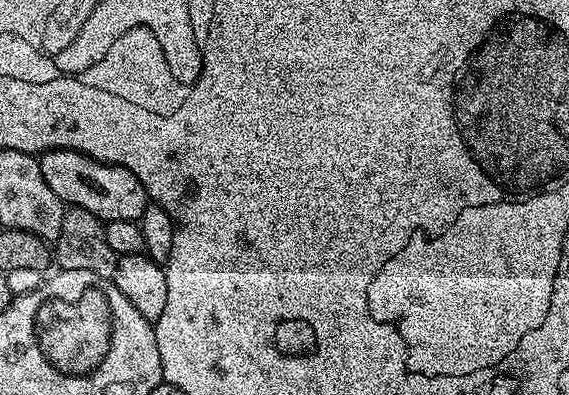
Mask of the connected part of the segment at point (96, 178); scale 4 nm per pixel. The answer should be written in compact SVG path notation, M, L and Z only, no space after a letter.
M53 148L50 152L38 156L40 174L44 174L44 182L52 186L52 194L62 199L63 205L83 208L96 214L99 220L141 220L148 203L146 188L128 170L119 164L105 164L93 160L76 150Z

